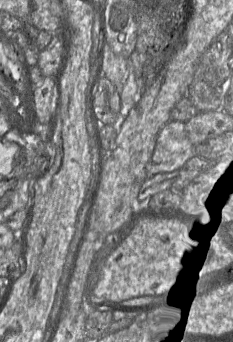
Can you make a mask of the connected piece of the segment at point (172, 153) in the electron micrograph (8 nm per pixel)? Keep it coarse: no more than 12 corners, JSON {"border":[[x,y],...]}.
{"border":[[185,122],[160,130],[147,178],[179,170],[195,155]]}

